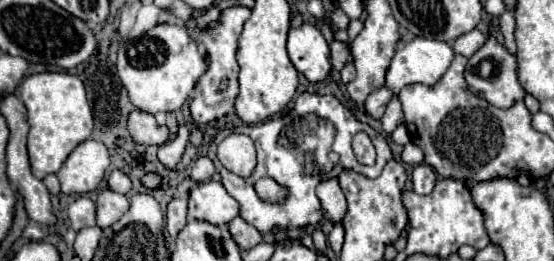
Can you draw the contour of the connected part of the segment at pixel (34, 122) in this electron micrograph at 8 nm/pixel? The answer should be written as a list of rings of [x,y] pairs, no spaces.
[[[43,72],[27,76],[21,82],[21,100],[27,108],[29,138],[27,150],[31,160],[31,172],[43,180],[47,174],[55,174],[77,144],[87,140],[93,130],[93,114],[87,104],[83,82],[77,76],[61,72]]]

